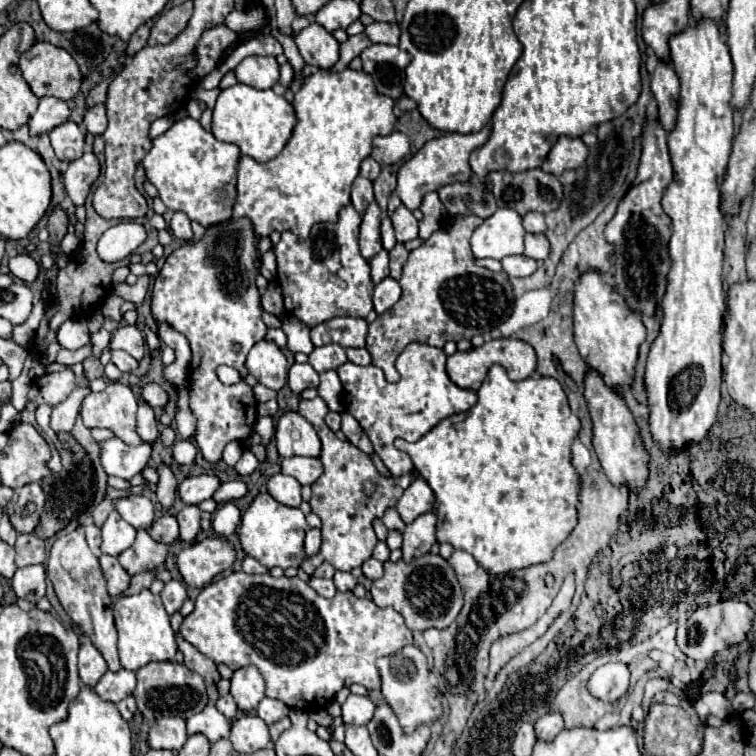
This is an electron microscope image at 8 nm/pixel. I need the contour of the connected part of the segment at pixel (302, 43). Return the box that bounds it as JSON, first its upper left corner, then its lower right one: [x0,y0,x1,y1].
[294,24,340,68]

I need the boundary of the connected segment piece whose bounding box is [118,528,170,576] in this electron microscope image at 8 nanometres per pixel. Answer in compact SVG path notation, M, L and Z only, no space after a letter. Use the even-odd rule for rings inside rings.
M138 530L136 534L136 542L124 550L118 560L124 566L124 570L134 576L140 572L148 572L148 570L158 570L164 566L166 558L168 558L168 544L162 544L158 540L154 540L148 530Z

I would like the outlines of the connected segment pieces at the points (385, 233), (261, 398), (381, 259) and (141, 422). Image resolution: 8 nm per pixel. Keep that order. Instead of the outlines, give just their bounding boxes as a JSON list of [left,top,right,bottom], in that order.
[[382,216,396,250],[252,384,278,402],[370,250,388,284],[136,396,158,442]]

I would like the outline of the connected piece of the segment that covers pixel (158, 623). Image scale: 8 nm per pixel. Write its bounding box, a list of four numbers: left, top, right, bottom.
[114,590,178,672]

